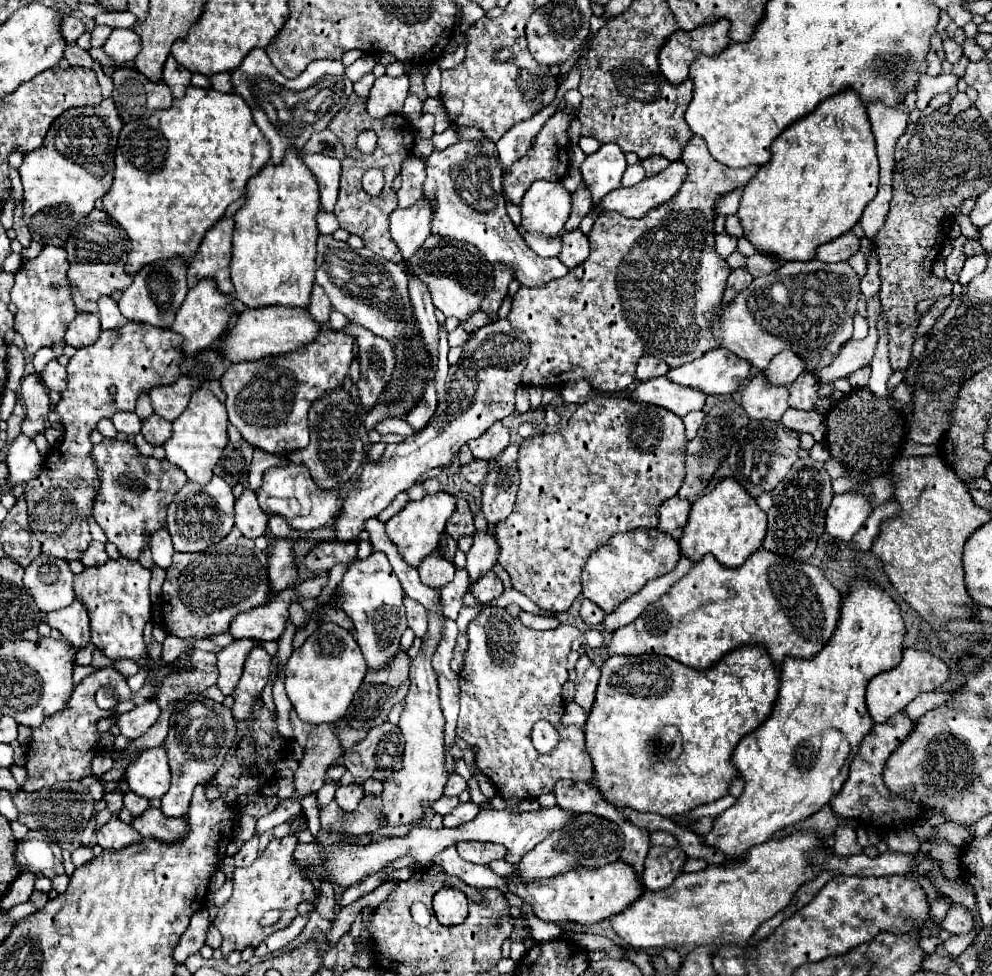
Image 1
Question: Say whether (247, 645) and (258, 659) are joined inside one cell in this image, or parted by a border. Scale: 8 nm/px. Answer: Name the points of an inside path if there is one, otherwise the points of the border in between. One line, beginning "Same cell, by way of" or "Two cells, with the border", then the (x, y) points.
Two cells, with the border (231, 695), (238, 684), (239, 678), (242, 676), (244, 665), (251, 650), (257, 646)

